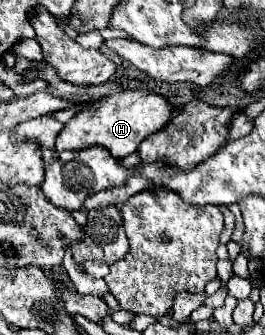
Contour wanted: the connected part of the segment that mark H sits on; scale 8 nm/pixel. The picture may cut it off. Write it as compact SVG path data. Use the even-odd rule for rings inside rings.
M136 89L136 91L120 91L110 97L104 97L100 101L94 101L90 109L82 109L78 115L74 115L62 129L62 133L56 139L58 151L82 151L88 147L104 147L108 149L116 159L124 159L126 155L138 151L138 145L152 133L164 129L172 119L172 105L158 93Z

